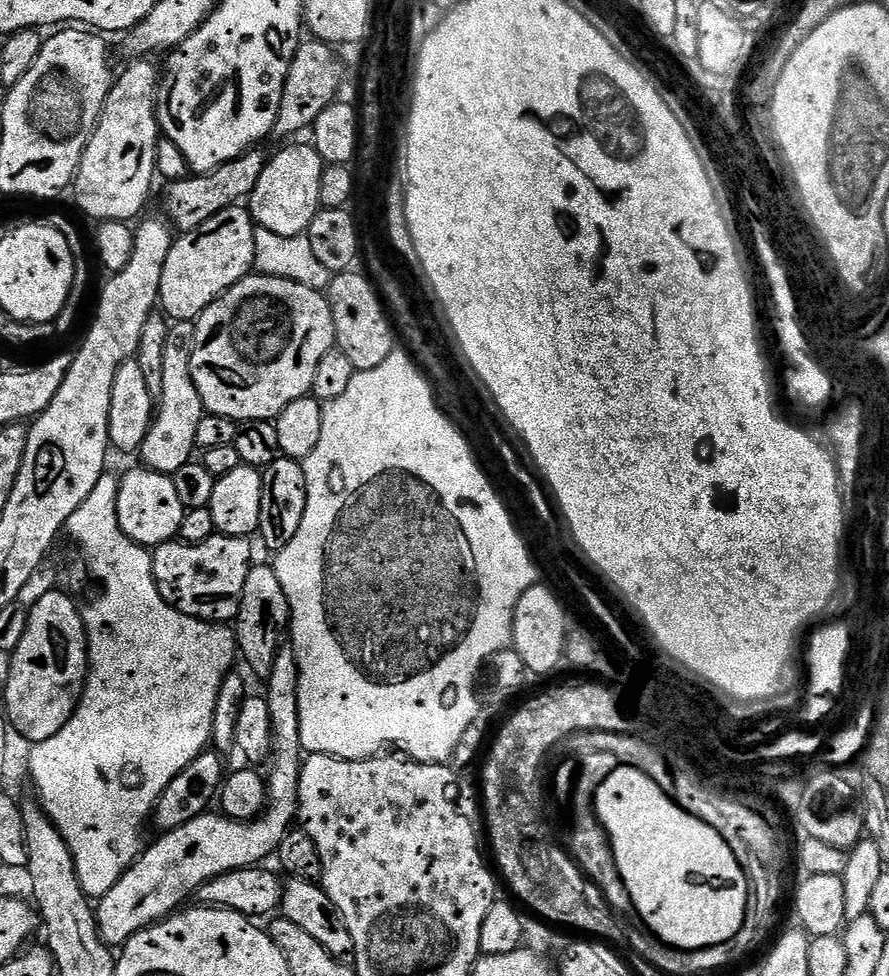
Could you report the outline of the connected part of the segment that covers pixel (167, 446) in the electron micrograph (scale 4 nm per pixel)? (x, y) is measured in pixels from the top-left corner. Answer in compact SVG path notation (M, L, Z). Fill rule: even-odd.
M176 322L168 329L168 337L165 342L165 356L162 358L163 383L162 396L154 408L154 419L152 429L146 434L138 453L139 459L147 467L161 472L164 476L171 476L172 473L182 470L193 459L192 452L197 451L196 439L198 438L198 422L206 415L206 401L198 394L196 383L192 377L192 341L194 339L194 328L188 322Z

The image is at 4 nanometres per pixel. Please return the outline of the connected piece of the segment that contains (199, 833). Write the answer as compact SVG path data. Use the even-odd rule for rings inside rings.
M292 646L281 647L274 658L274 666L266 677L268 692L266 699L270 706L270 726L272 727L272 755L266 761L266 803L264 811L255 820L230 820L223 814L205 814L197 820L186 822L186 826L178 826L174 830L160 834L160 837L141 851L136 861L128 867L114 882L114 886L104 896L99 897L95 905L96 925L100 937L109 946L122 946L134 934L143 928L151 928L161 920L173 915L185 902L191 901L195 892L210 878L218 878L230 870L239 868L254 868L265 863L267 856L271 857L280 847L282 838L293 827L300 811L298 802L298 782L300 781L300 766L302 749L300 746L300 719L298 718L298 662L296 650Z

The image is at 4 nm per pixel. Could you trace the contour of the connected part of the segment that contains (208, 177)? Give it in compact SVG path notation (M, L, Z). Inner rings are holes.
M249 150L243 156L226 162L212 172L189 174L182 180L171 181L164 192L164 208L168 211L167 219L181 233L185 233L202 226L202 222L214 218L214 214L247 201L254 186L258 186L258 178L266 163L266 156L256 151L260 150Z

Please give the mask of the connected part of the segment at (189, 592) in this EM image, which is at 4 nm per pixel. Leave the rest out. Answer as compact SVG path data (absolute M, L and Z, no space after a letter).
M219 534L197 544L170 540L152 552L152 577L164 601L182 614L209 622L235 621L240 612L242 586L246 586L246 578L254 567L252 543L243 536Z

